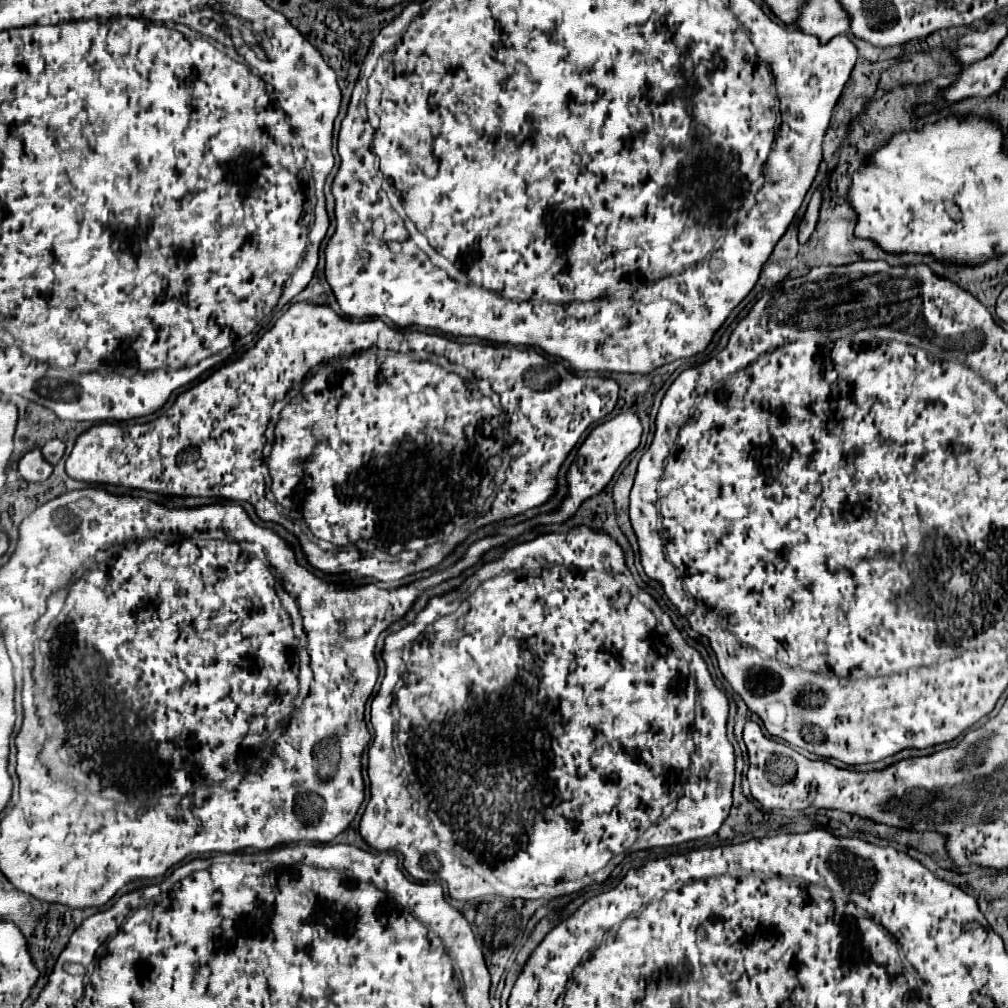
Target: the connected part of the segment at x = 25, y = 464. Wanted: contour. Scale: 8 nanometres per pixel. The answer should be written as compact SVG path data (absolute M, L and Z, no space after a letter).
M30 450L18 464L18 472L28 482L44 482L50 478L54 466L44 460L40 450Z

